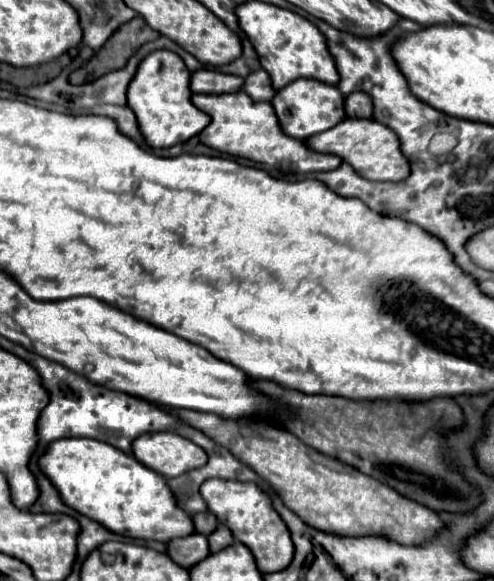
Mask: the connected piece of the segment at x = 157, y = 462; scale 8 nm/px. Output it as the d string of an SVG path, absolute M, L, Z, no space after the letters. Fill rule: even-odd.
M151 433L133 441L133 457L171 479L207 463L207 453L177 433Z

